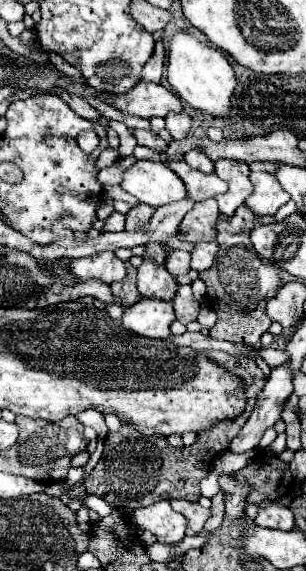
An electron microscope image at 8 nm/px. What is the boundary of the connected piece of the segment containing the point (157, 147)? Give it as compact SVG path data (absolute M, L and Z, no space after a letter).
M135 131L135 139L137 139L137 143L139 145L143 145L143 147L149 147L149 149L153 149L153 151L157 151L157 153L163 153L171 143L169 141L163 141L157 133L153 133L153 131Z

